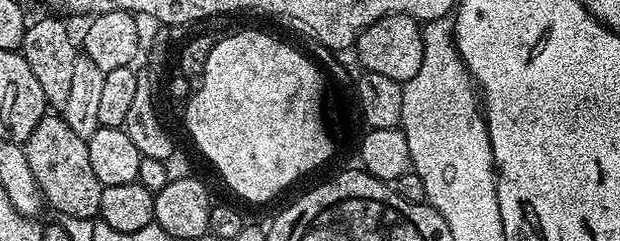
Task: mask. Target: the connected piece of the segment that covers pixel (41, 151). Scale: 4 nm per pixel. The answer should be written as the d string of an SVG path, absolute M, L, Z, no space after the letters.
M46 113L39 125L31 129L31 137L25 139L23 146L27 165L48 206L50 203L59 214L70 215L73 219L92 220L98 214L102 185L99 177L95 177L95 169L91 169L89 144L60 114Z

